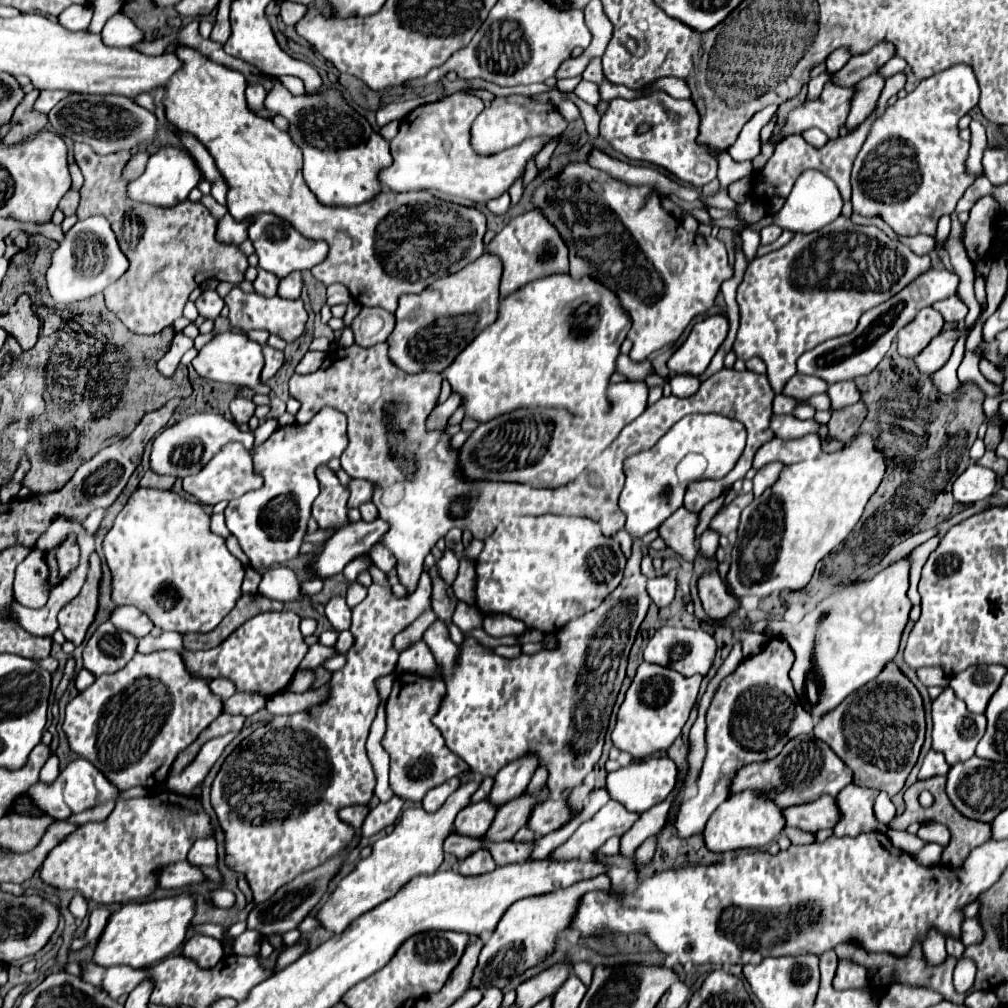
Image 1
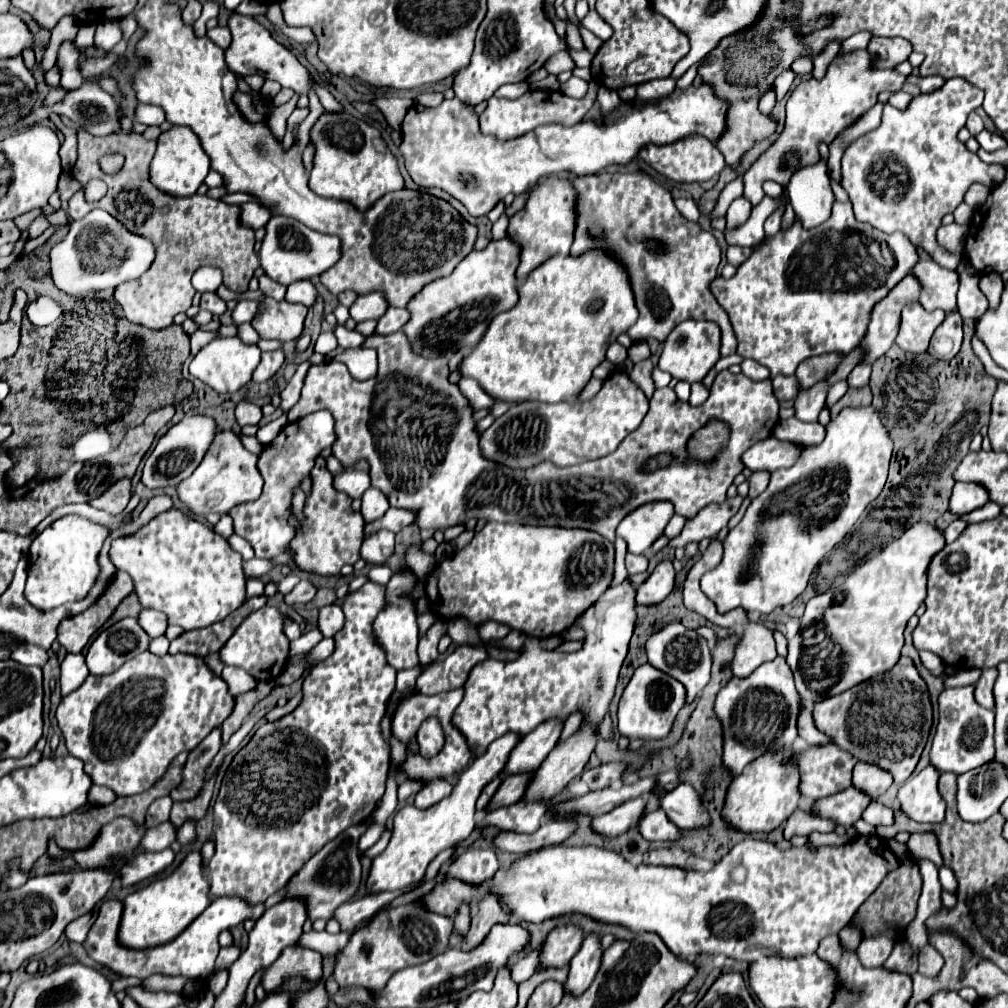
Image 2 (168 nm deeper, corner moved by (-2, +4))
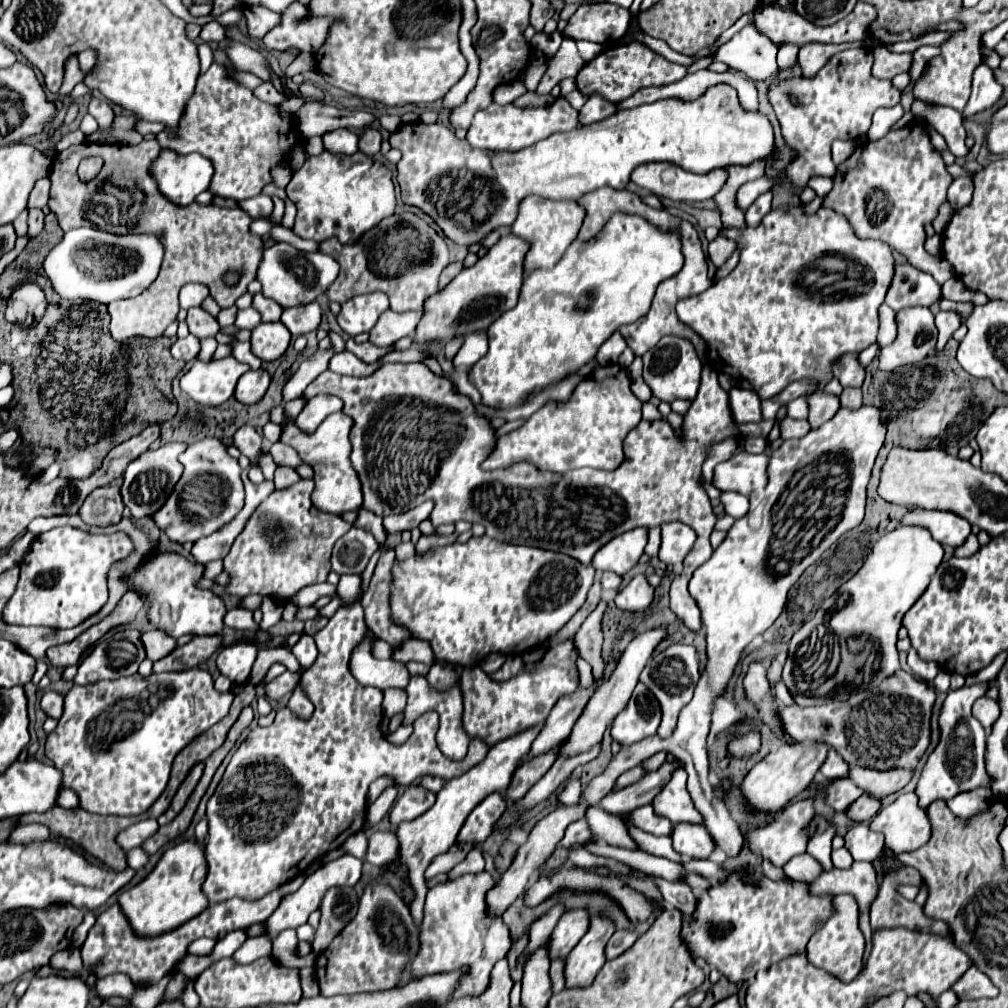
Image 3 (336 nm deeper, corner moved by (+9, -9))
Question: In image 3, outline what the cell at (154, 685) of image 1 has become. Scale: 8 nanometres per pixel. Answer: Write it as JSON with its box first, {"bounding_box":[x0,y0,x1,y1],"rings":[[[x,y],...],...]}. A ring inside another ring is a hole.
{"bounding_box":[46,667,234,815],"rings":[[[200,667],[178,671],[178,673],[152,673],[150,677],[140,677],[136,673],[134,677],[120,677],[120,679],[114,679],[114,681],[98,681],[98,683],[90,683],[90,685],[84,685],[84,687],[74,685],[66,693],[66,705],[64,705],[64,713],[62,713],[62,717],[58,721],[58,727],[48,735],[46,757],[54,763],[54,767],[58,771],[62,771],[62,785],[76,791],[82,809],[86,809],[90,813],[98,813],[98,815],[142,815],[162,795],[162,791],[164,791],[164,787],[168,783],[168,777],[170,777],[170,769],[172,769],[174,757],[192,739],[196,739],[200,733],[204,733],[212,725],[216,725],[220,719],[224,719],[228,715],[232,699],[234,699],[234,693],[232,691],[228,691],[228,693],[216,691],[210,673],[206,669],[200,669]]]}

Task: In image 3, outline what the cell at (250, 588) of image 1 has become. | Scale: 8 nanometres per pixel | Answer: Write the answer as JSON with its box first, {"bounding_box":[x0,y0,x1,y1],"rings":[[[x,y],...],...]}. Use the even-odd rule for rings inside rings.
{"bounding_box":[226,607,254,631],"rings":[[[234,607],[226,613],[226,627],[234,629],[234,631],[250,631],[254,629],[254,621],[252,621],[252,611],[248,609],[240,609],[240,607]]]}

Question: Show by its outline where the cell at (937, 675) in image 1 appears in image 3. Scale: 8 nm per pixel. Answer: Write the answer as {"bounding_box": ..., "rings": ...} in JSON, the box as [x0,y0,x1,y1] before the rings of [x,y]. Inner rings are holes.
{"bounding_box":[908,649,940,681],"rings":[[[914,649],[908,651],[908,665],[924,681],[932,681],[936,677],[936,673],[940,671],[938,663],[934,663],[934,661],[922,661]]]}

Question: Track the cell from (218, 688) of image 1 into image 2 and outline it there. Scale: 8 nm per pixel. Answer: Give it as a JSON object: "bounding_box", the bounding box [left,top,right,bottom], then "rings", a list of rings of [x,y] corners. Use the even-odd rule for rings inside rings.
{"bounding_box":[221,666,257,696],"rings":[[[225,666],[221,678],[227,682],[229,692],[233,696],[237,696],[241,692],[249,692],[249,690],[253,690],[257,686],[257,680],[253,680],[253,676],[249,676],[245,670],[235,668],[235,666]]]}

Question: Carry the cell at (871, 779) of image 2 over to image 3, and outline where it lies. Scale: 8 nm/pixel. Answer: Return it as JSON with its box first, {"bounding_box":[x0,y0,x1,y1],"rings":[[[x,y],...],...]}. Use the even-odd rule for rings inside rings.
{"bounding_box":[850,767,912,797],"rings":[[[852,767],[850,779],[858,787],[862,787],[866,793],[874,793],[878,797],[884,797],[884,795],[900,791],[912,779],[912,771],[910,769],[872,771],[872,769],[866,769],[866,767]]]}

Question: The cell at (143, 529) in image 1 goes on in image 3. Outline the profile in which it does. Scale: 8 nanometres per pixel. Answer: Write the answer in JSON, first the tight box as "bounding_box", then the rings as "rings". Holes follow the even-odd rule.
{"bounding_box":[128,553,224,637],"rings":[[[156,553],[150,555],[128,581],[140,587],[150,599],[148,619],[154,627],[170,633],[172,637],[182,637],[188,633],[194,635],[216,635],[224,627],[224,601],[212,591],[202,591],[196,587],[196,581],[202,577],[204,567],[186,561],[182,555],[174,553]]]}

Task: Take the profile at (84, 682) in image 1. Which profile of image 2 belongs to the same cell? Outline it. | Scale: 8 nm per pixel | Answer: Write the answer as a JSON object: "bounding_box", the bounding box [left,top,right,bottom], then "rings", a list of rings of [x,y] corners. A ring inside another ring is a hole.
{"bounding_box":[59,654,89,696],"rings":[[[67,654],[65,660],[61,662],[61,680],[59,680],[61,694],[67,696],[69,692],[77,690],[87,676],[89,676],[89,670],[83,654]]]}

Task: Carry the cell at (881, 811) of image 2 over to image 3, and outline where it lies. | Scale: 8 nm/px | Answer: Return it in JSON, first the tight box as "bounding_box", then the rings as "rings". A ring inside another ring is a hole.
{"bounding_box":[844,825,882,861],"rings":[[[856,825],[846,833],[844,845],[854,861],[874,861],[876,853],[882,851],[882,835],[870,831],[866,825]]]}

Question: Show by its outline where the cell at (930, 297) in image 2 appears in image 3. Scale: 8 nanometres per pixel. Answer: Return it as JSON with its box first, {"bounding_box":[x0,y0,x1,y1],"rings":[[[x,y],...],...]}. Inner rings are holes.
{"bounding_box":[886,265,940,311],"rings":[[[894,265],[894,277],[886,293],[886,305],[894,311],[900,311],[910,305],[930,307],[940,299],[940,285],[924,271],[914,269],[912,265]]]}

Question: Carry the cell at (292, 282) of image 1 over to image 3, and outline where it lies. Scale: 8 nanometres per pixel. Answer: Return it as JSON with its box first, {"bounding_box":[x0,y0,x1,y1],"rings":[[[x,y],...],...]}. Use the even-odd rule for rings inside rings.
{"bounding_box":[280,303,322,335],"rings":[[[318,303],[300,305],[298,309],[284,309],[280,319],[292,335],[306,335],[310,331],[316,331],[322,321],[322,309]]]}

